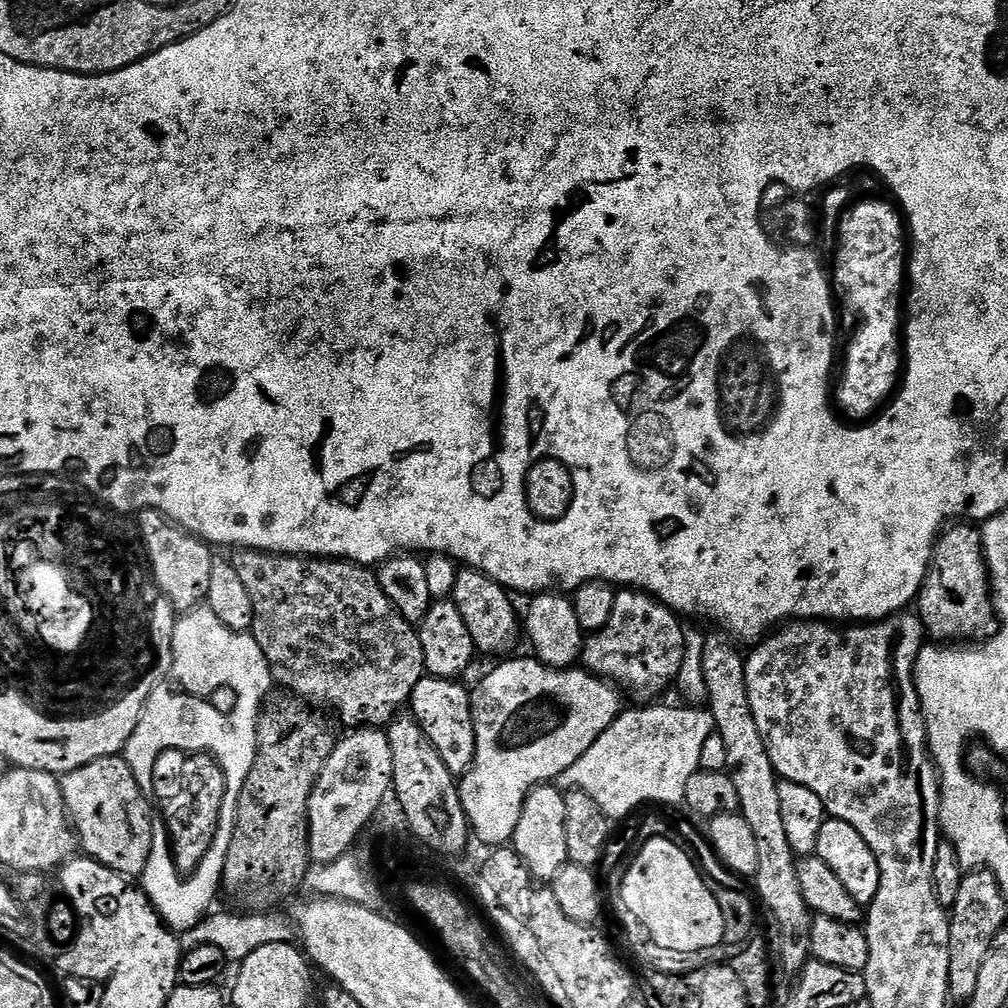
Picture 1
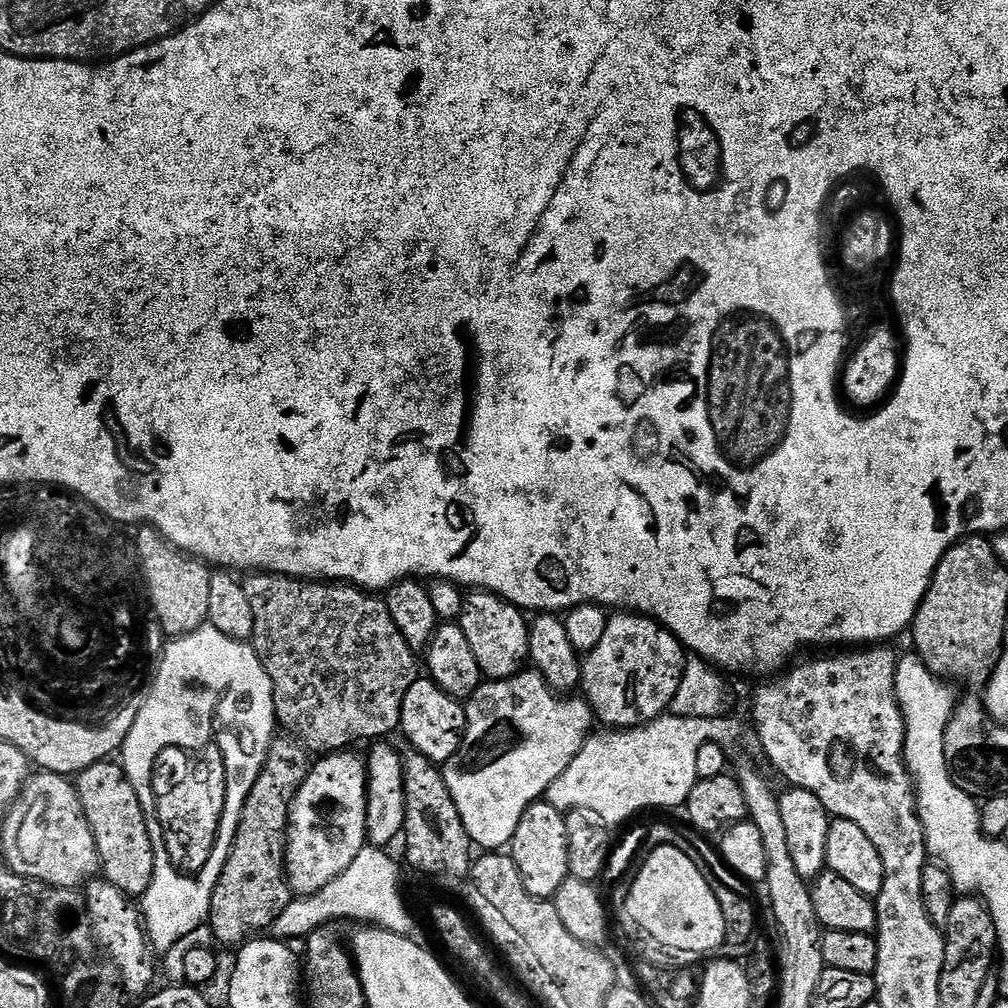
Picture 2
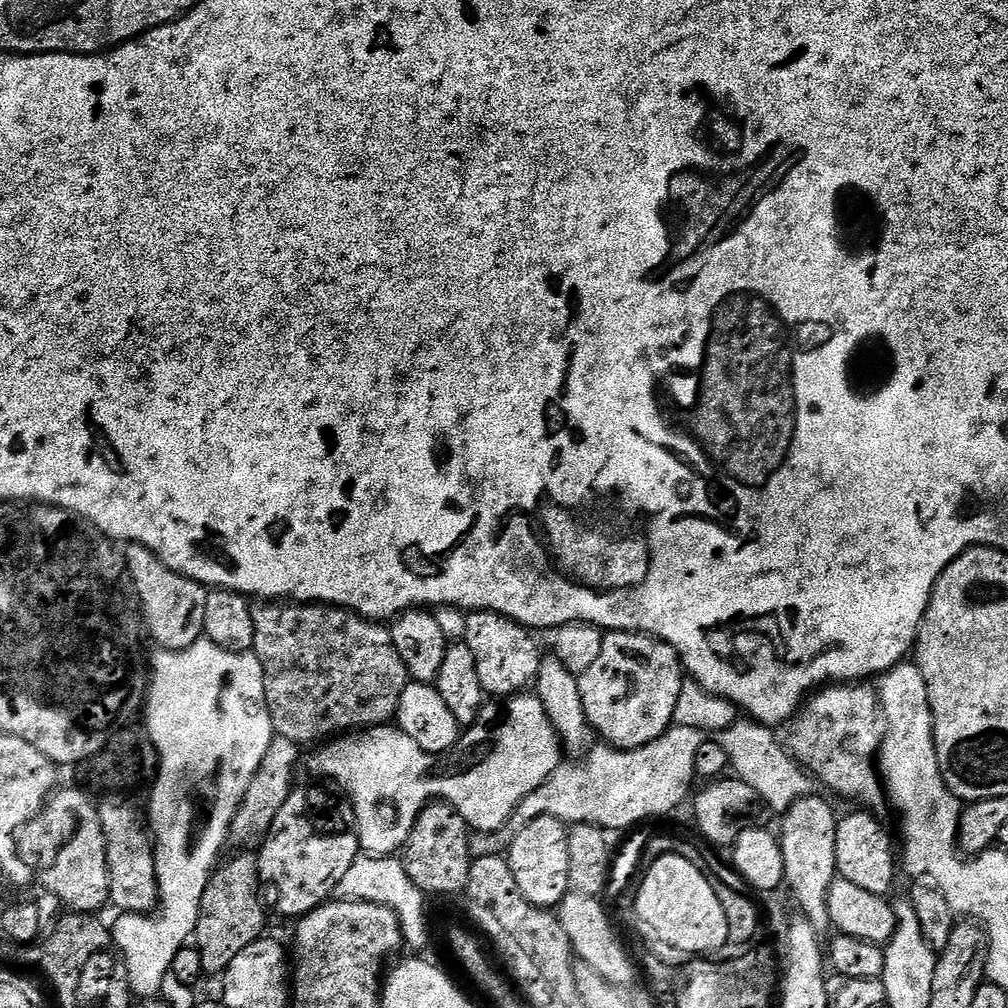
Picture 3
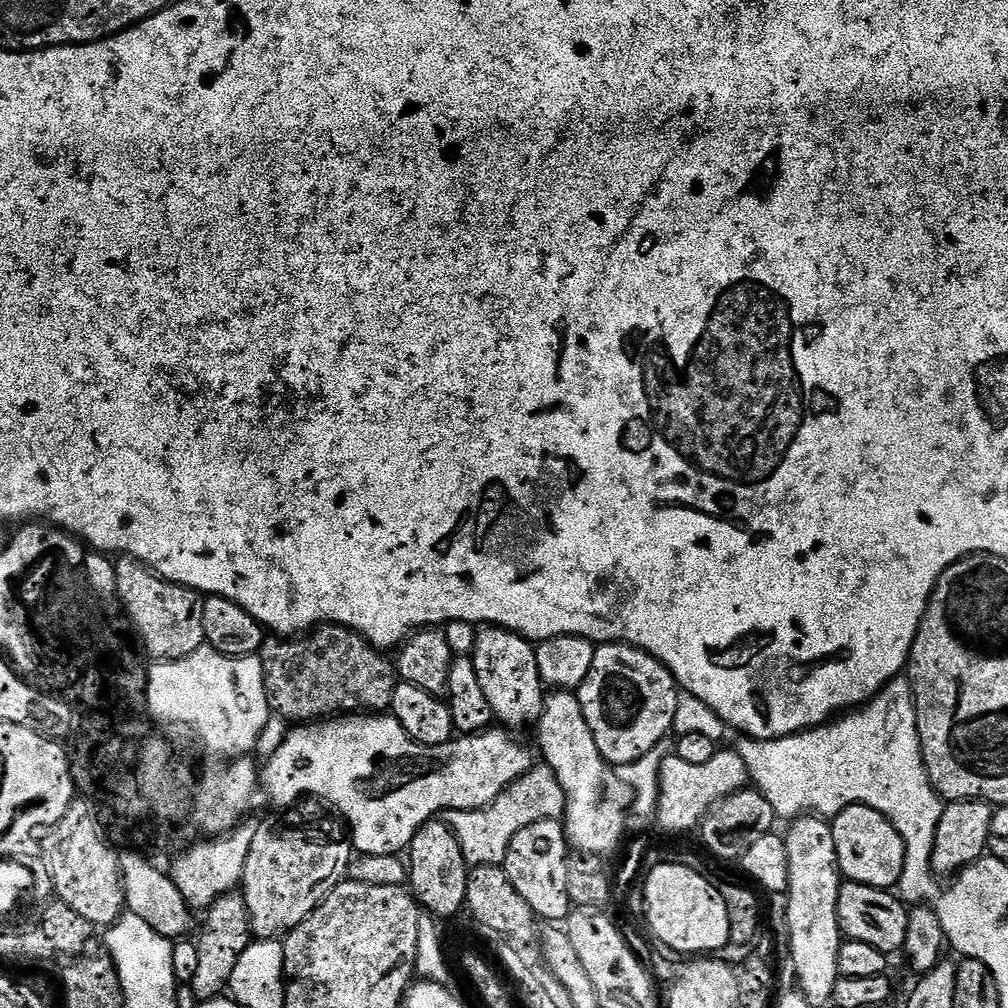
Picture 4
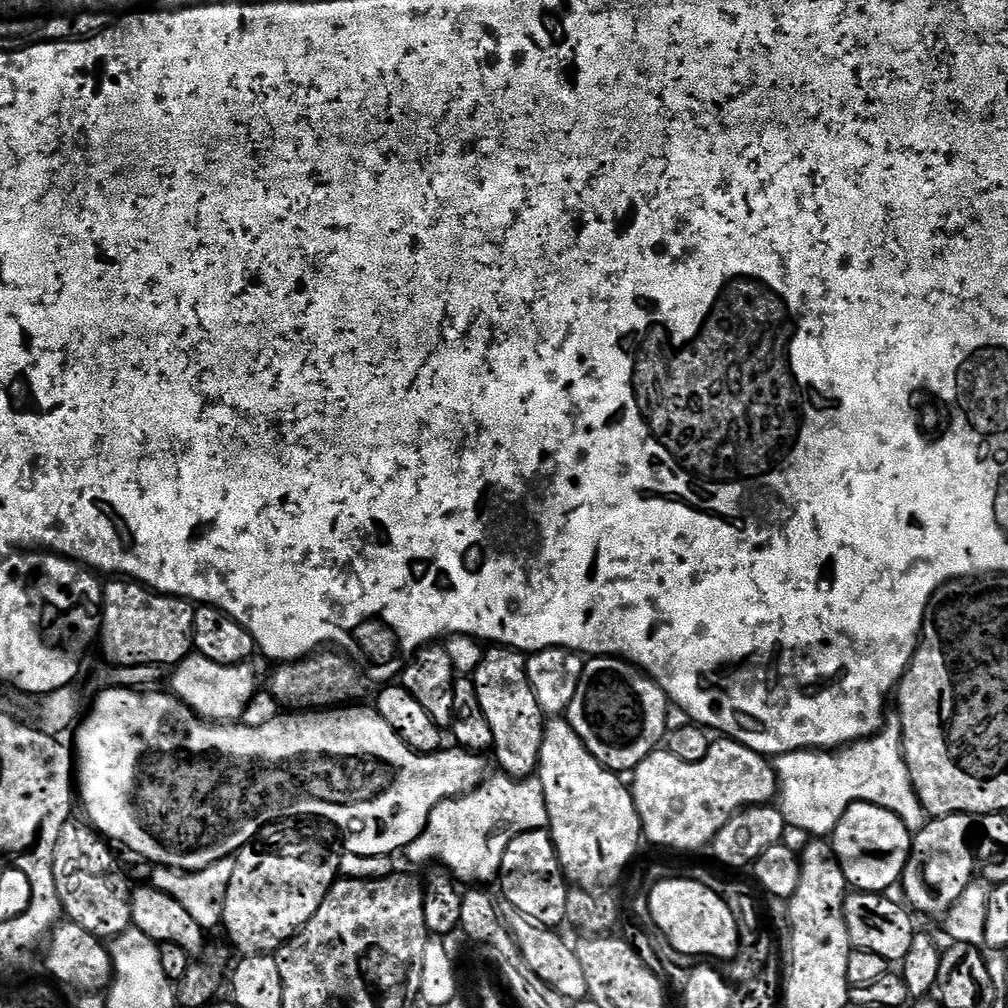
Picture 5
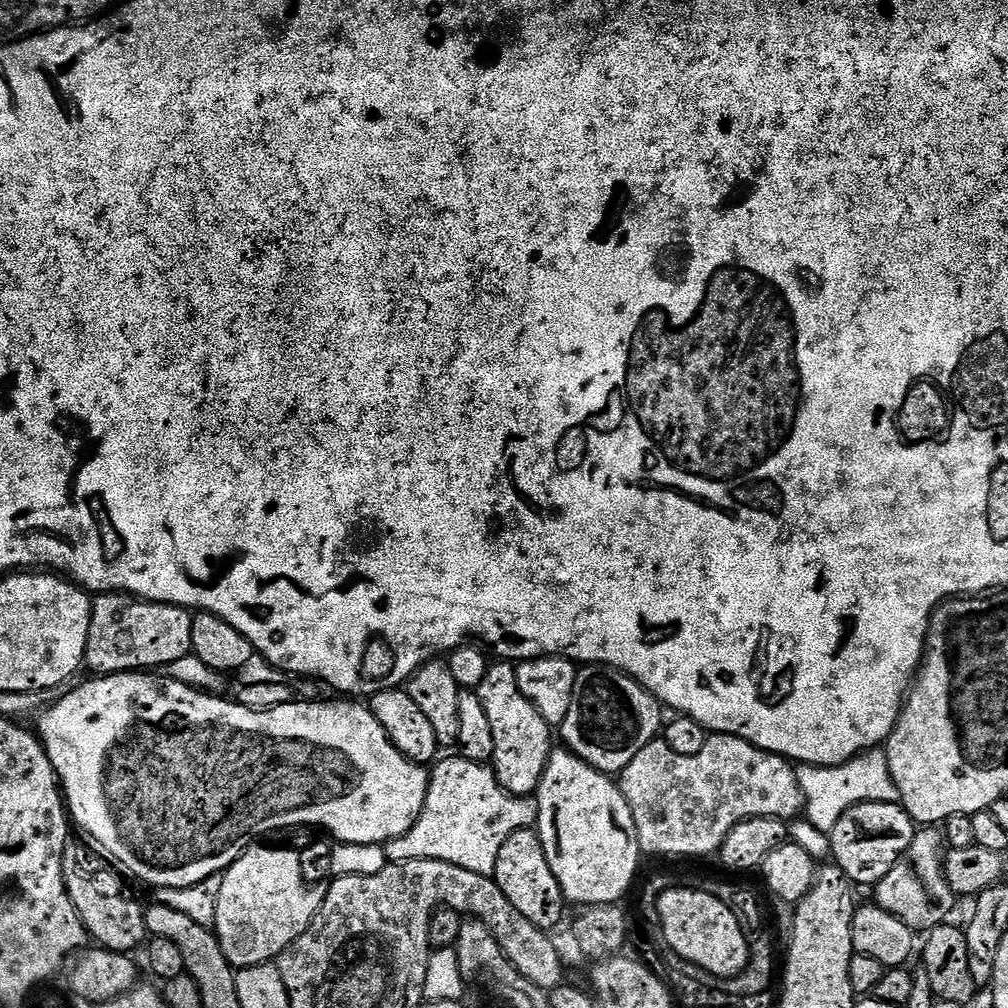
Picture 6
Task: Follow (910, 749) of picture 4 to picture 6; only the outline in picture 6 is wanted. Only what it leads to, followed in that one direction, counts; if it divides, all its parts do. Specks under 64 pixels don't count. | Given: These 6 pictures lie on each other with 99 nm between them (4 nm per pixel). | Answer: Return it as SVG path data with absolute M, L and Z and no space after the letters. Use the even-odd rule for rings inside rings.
M873 750L862 756L855 756L833 768L816 768L802 764L796 768L796 777L802 786L804 812L808 820L824 834L830 834L834 826L855 804L894 804L900 799L898 790L890 778L890 766L883 751Z

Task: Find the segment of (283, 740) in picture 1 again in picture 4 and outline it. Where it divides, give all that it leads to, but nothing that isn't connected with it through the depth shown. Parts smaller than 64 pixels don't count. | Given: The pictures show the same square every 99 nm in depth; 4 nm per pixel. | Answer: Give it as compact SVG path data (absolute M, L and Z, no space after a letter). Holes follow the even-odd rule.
M229 894L218 897L204 917L206 918L200 928L200 940L195 941L198 971L194 973L194 982L190 986L197 1001L215 1000L229 991L238 958L242 958L242 954L246 954L246 950L254 942L252 923L248 921L243 895Z

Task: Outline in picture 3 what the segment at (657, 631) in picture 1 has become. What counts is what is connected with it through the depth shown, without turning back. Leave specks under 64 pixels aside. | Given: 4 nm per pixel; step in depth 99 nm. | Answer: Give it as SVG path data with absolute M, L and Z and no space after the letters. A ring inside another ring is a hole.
M604 632L602 651L590 670L579 673L582 706L592 731L601 741L607 742L617 750L641 748L654 742L673 727L675 707L686 679L680 655L665 640L657 640L647 632Z

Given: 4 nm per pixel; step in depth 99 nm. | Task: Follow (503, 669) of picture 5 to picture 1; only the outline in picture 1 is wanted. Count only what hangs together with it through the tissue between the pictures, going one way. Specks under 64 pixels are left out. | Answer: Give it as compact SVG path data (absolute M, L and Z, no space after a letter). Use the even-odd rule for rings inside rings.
M461 567L457 571L450 598L458 606L458 614L462 614L462 619L466 621L466 630L470 630L470 638L477 653L484 655L485 652L488 656L500 656L496 658L504 658L511 653L508 651L515 646L516 639L519 636L521 639L522 620L518 612L516 616L516 608L512 605L513 597L509 589L478 570Z

